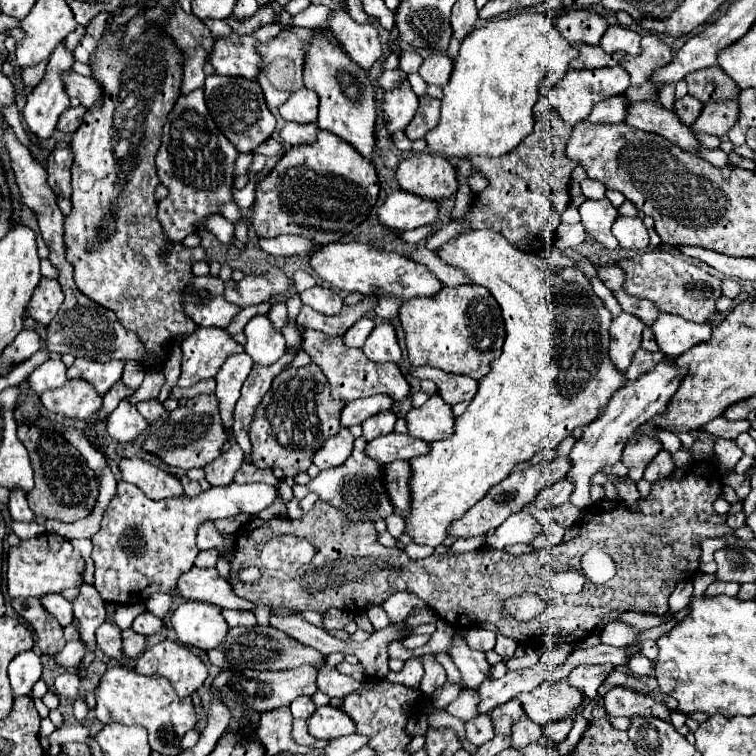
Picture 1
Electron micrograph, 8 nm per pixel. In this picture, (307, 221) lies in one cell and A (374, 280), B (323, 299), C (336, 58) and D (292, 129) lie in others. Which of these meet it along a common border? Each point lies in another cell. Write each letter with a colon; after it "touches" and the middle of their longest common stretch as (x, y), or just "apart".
A: touches (331, 242)
B: apart
C: touches (346, 142)
D: touches (305, 144)

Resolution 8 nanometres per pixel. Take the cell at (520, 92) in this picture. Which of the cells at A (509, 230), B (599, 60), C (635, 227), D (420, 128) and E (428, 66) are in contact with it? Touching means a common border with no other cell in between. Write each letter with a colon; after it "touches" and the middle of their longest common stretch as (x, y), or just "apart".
A: touches (512, 149)
B: touches (574, 58)
C: apart
D: touches (438, 120)
E: touches (450, 75)

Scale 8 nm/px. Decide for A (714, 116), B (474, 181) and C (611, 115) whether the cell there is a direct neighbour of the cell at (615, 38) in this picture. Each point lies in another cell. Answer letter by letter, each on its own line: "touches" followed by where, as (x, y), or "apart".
A: apart
B: apart
C: apart

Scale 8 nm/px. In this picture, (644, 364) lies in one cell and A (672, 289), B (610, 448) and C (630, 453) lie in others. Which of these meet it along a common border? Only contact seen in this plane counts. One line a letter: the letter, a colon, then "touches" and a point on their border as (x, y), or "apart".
A: apart
B: touches (646, 373)
C: apart

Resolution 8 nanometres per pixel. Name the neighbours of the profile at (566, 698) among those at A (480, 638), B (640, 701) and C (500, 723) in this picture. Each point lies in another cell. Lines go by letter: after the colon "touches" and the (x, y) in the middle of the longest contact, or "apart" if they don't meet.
A: apart
B: apart
C: touches (522, 706)

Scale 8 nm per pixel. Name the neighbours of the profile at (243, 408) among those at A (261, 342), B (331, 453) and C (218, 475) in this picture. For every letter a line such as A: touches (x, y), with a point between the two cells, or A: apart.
A: touches (272, 363)
B: apart
C: touches (238, 444)

